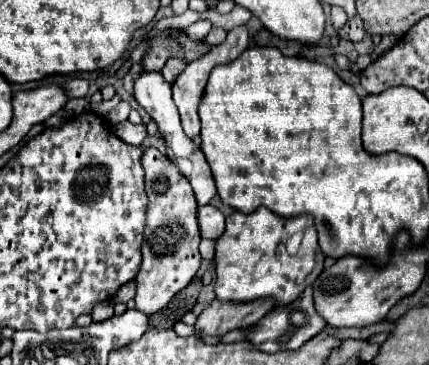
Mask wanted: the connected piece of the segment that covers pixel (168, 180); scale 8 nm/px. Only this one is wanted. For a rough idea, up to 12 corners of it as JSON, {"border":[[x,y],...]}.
{"border":[[143,151],[149,197],[135,303],[161,311],[195,277],[197,201]]}

